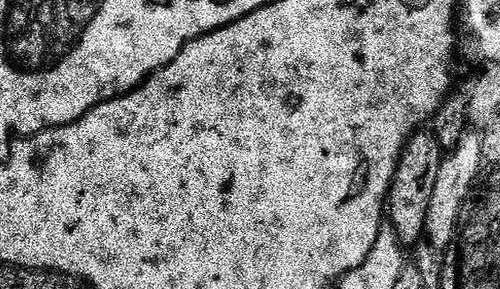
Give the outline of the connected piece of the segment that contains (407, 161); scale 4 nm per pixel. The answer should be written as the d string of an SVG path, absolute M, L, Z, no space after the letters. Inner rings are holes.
M422 129L411 136L404 144L399 163L388 191L386 213L390 229L398 237L402 247L413 248L425 236L426 212L430 209L431 194L434 193L435 181L441 169L444 150L439 145L433 132Z

